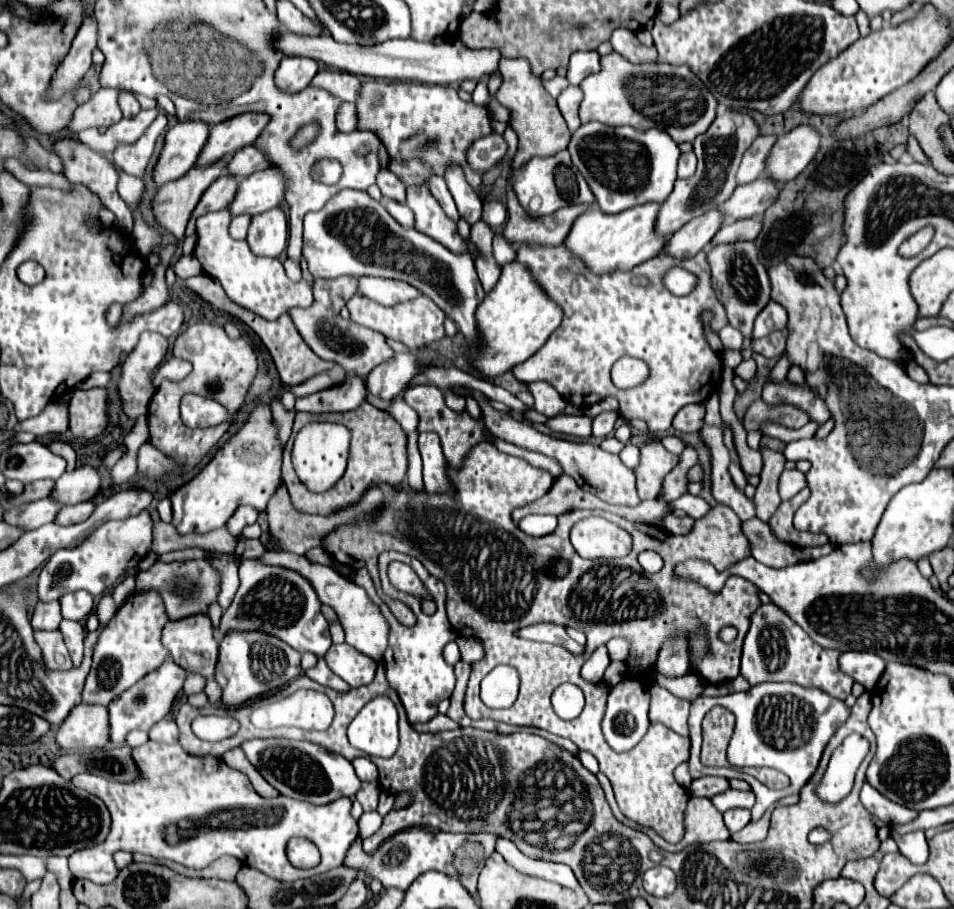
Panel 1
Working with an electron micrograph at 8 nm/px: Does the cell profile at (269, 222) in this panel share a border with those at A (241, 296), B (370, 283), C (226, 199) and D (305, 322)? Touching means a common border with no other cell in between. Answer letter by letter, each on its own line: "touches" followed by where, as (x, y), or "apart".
A: touches (257, 254)
B: apart
C: apart
D: apart

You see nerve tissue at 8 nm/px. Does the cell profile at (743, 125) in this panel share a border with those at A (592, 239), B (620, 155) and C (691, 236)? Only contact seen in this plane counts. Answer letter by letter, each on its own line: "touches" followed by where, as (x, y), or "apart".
A: touches (657, 222)
B: touches (671, 192)
C: touches (693, 218)

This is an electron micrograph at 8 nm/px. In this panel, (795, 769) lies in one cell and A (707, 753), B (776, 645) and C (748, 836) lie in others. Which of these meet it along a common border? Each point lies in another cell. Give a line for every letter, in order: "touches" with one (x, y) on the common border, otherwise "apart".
A: touches (730, 739)
B: touches (801, 686)
C: touches (763, 812)

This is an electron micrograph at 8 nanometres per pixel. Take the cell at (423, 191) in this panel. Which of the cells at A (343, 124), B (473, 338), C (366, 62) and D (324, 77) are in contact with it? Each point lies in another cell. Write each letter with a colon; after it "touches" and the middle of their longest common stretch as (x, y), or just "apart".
A: touches (355, 116)
B: touches (438, 241)
C: touches (410, 80)
D: touches (358, 91)

